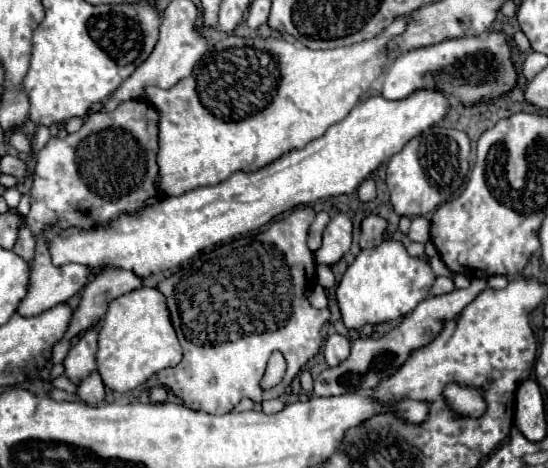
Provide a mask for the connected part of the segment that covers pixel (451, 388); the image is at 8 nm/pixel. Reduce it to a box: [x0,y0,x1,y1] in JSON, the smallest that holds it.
[444,383,484,417]

